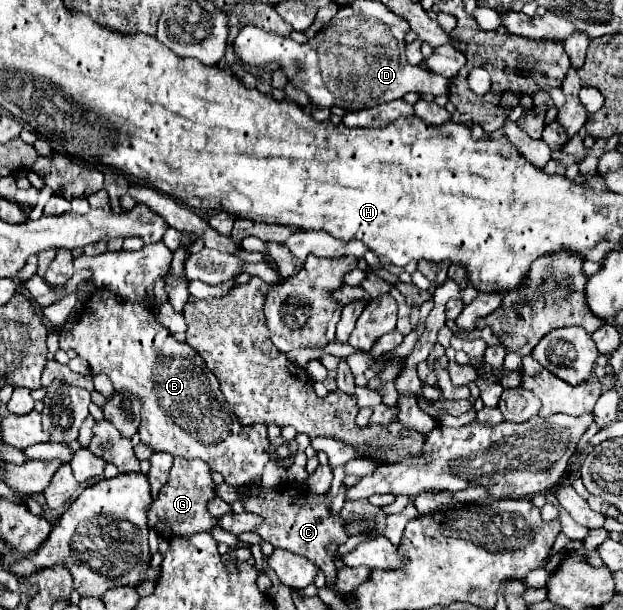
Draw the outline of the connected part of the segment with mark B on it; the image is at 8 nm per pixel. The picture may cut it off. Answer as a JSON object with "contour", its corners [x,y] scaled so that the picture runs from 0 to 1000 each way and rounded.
{"contour":[[[154,474],[132,503],[116,539],[96,546],[96,572],[119,572],[141,592],[148,611],[167,611],[177,618],[186,644],[215,648],[228,661],[228,690],[222,700],[225,726],[234,726],[247,739],[273,743],[276,749],[318,749],[334,759],[340,772],[350,772],[372,798],[392,798],[401,789],[414,789],[421,782],[424,762],[433,752],[427,697],[385,697],[382,687],[376,687],[376,674],[369,674],[369,664],[350,634],[347,615],[331,605],[324,585],[302,562],[283,559],[276,546],[260,530],[254,530],[247,507],[225,487],[193,487],[177,484],[177,477]]]}

